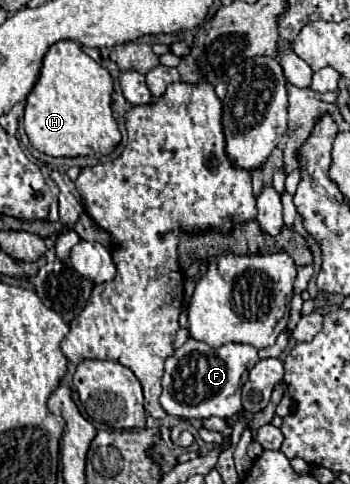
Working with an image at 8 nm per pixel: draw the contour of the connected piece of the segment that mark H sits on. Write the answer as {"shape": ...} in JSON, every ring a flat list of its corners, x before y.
{"shape":[[75,41,55,43,41,67,41,75,27,95,25,133,31,145,51,157,103,157,121,143,119,125,111,109,113,79]]}

